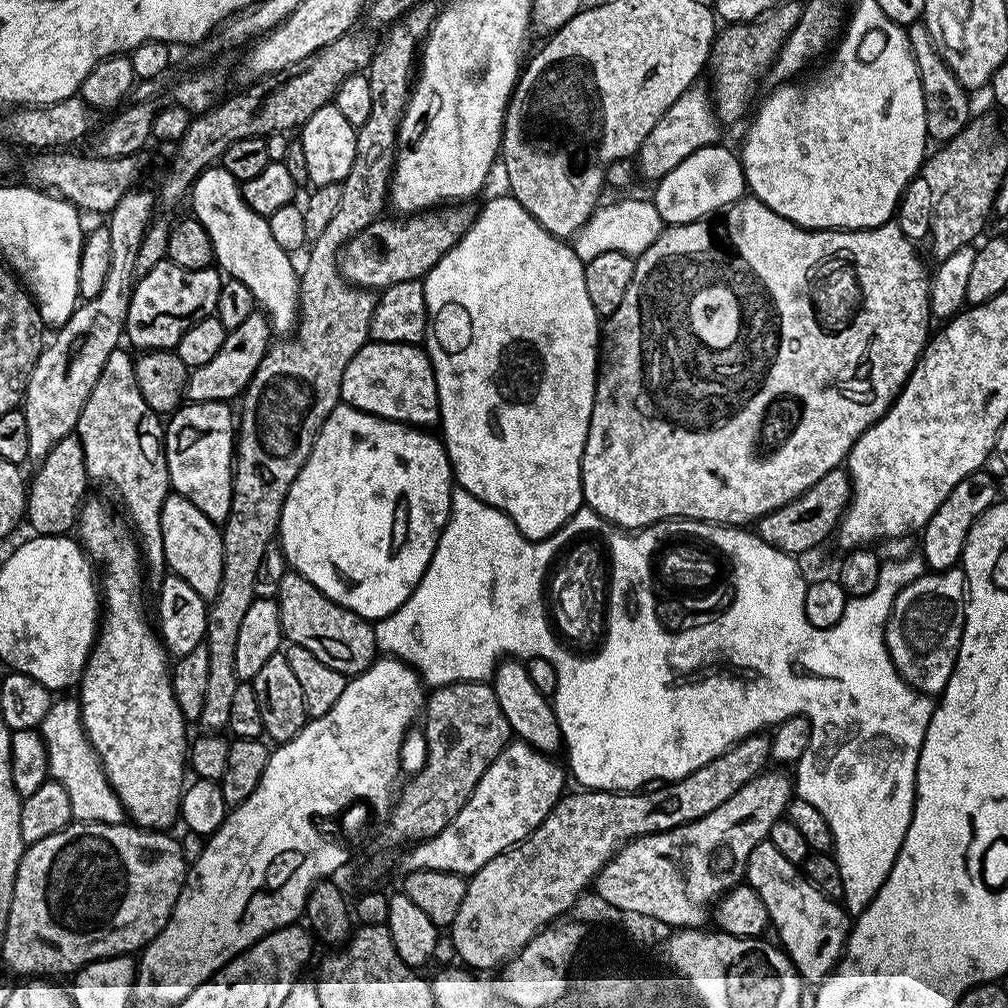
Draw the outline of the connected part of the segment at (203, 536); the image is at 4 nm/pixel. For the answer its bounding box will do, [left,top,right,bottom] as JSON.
[162,494,224,602]

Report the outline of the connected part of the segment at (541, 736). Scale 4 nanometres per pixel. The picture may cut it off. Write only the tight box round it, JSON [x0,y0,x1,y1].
[490,658,561,754]

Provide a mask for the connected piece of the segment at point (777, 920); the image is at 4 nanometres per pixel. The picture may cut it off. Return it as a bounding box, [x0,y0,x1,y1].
[746,842,850,986]

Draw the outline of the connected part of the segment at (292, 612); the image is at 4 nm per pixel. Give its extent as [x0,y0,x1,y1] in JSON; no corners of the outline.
[274,570,378,678]

